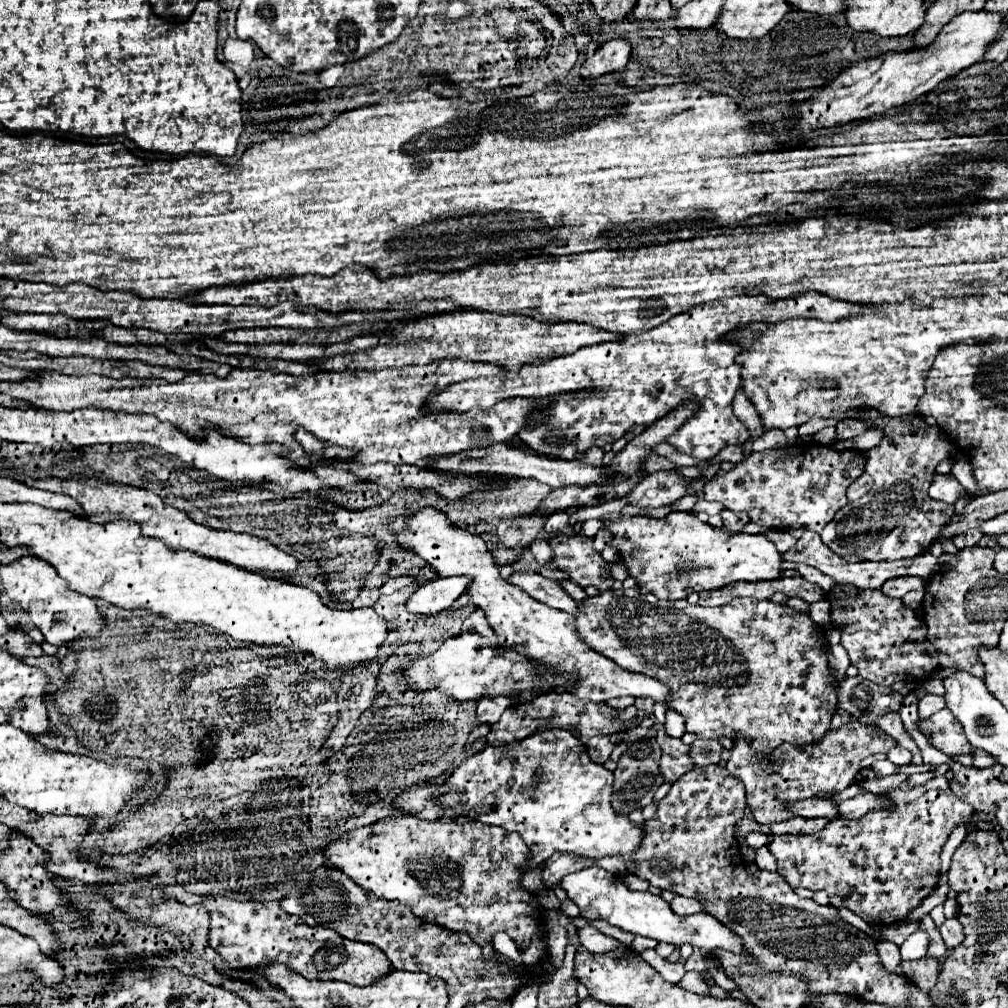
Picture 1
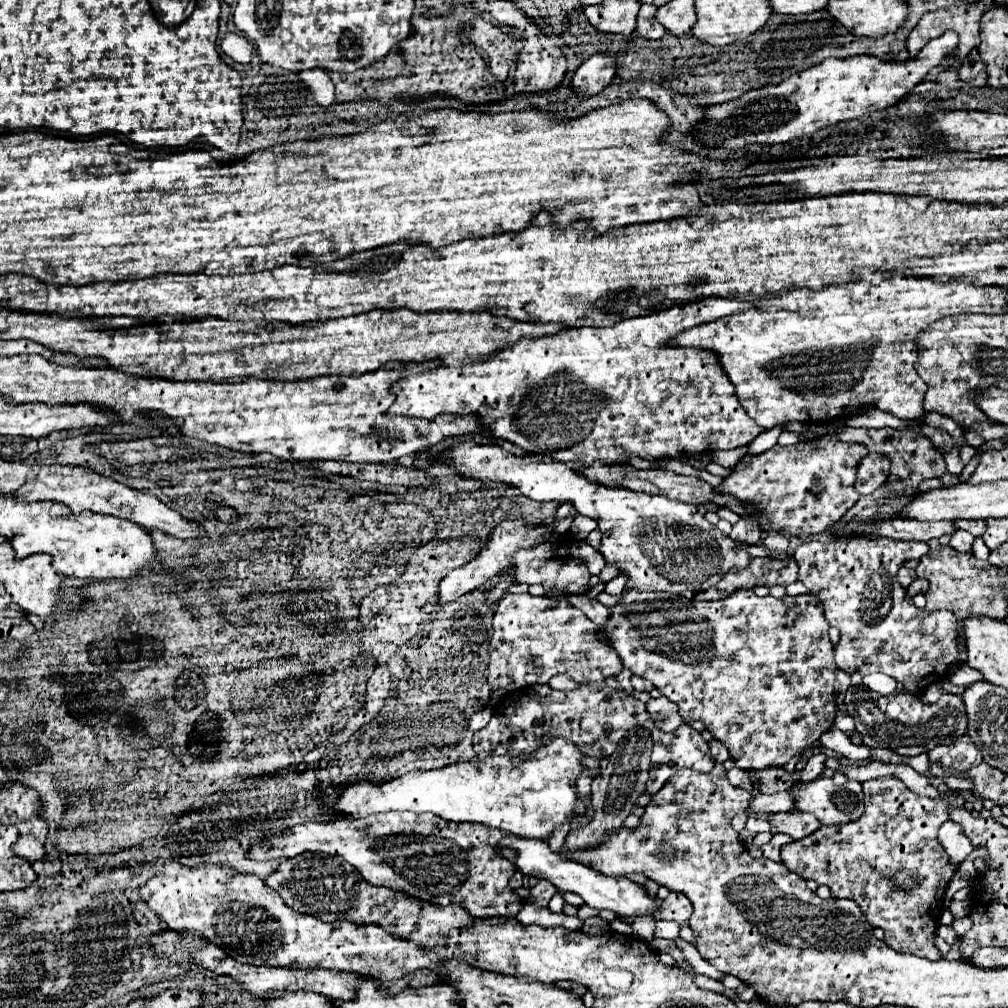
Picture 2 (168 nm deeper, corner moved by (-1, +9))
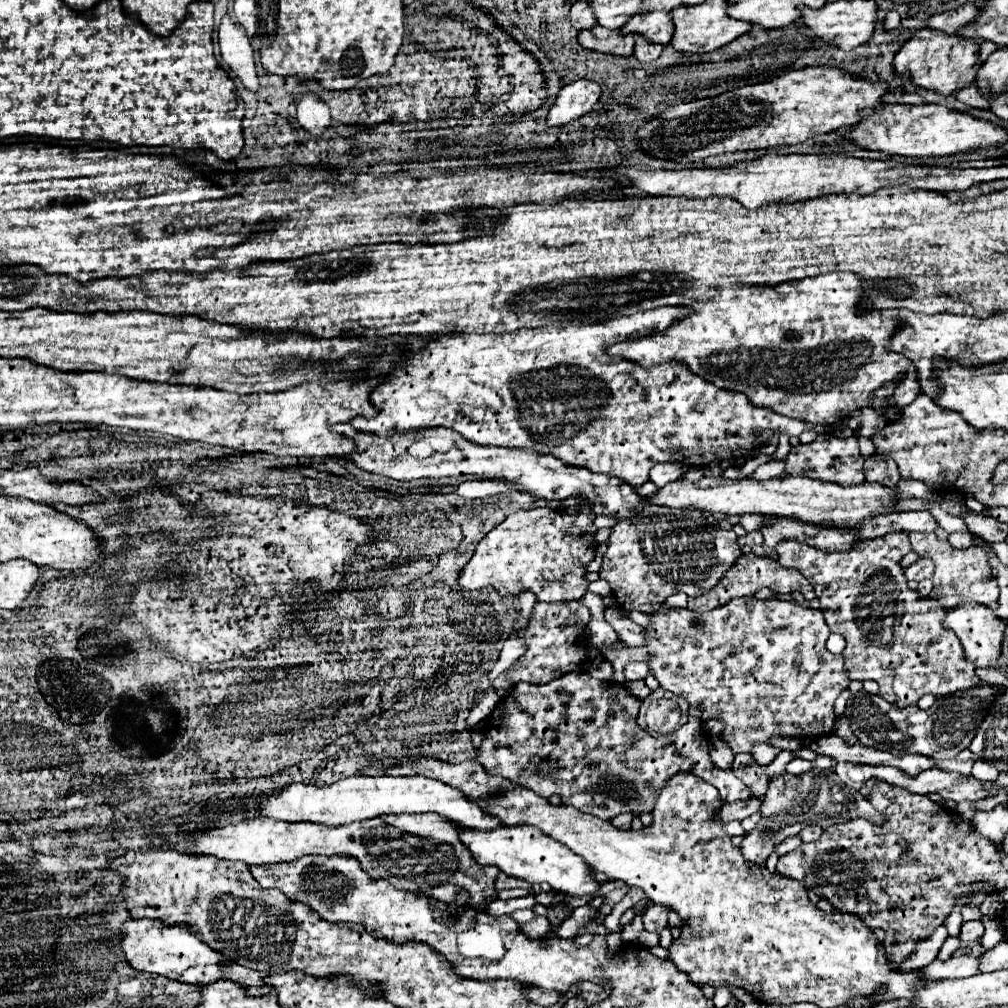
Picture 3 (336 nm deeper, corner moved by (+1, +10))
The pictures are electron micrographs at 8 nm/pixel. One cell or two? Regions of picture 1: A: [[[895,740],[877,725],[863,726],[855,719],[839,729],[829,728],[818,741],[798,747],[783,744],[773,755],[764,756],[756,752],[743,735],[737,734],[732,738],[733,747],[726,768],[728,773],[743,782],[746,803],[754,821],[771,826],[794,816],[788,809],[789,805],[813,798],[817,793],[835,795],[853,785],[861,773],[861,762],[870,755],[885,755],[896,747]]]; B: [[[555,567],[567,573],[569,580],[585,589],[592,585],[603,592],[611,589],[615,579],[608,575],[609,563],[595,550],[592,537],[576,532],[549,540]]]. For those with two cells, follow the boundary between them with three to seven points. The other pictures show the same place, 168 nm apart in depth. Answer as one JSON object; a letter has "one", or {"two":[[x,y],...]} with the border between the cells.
{"A":"one","B":"one"}

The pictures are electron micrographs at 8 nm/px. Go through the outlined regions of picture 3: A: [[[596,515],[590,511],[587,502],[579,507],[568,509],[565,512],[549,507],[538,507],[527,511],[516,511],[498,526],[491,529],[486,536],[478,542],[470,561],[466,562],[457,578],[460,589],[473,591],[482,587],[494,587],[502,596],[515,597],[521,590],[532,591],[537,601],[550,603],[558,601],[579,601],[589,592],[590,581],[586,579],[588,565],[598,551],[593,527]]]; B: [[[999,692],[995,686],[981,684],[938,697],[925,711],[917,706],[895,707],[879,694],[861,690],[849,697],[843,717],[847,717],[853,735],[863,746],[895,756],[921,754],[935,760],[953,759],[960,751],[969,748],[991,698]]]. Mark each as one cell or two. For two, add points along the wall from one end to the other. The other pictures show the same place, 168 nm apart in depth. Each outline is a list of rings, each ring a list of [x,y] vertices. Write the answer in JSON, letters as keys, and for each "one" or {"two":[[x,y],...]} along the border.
{"A":"one","B":"one"}

